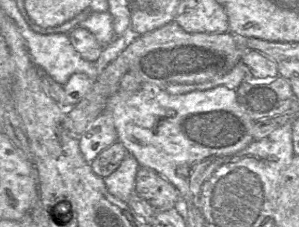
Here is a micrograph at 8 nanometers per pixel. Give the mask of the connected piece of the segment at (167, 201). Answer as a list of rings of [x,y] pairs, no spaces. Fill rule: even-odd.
[[[146,167],[137,171],[135,192],[157,211],[172,209],[180,200],[178,190],[169,181]]]

